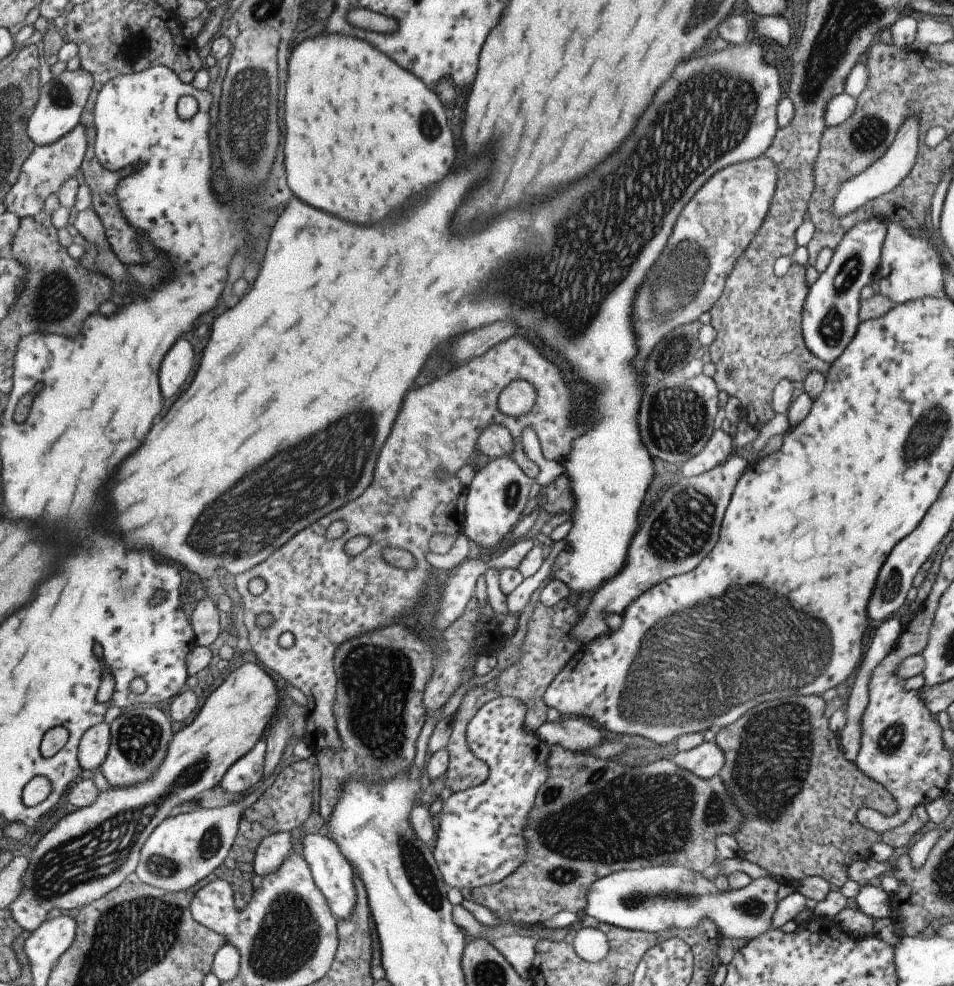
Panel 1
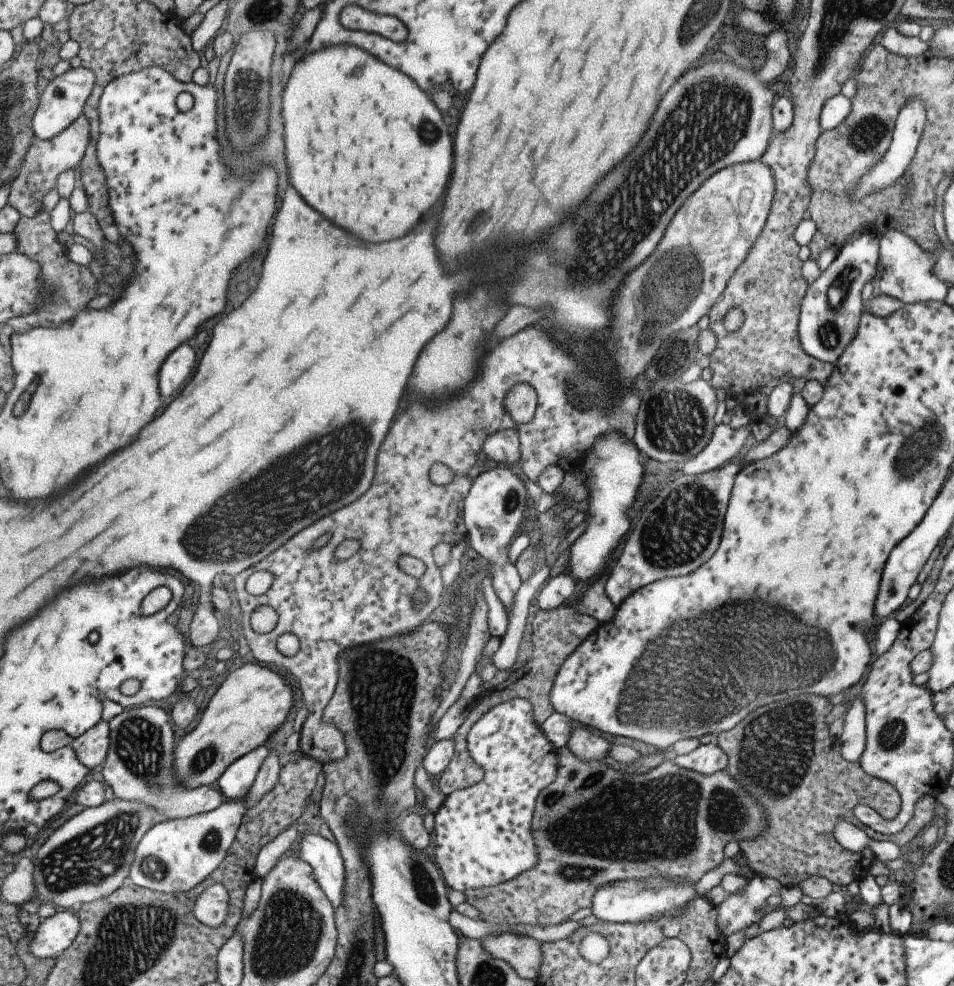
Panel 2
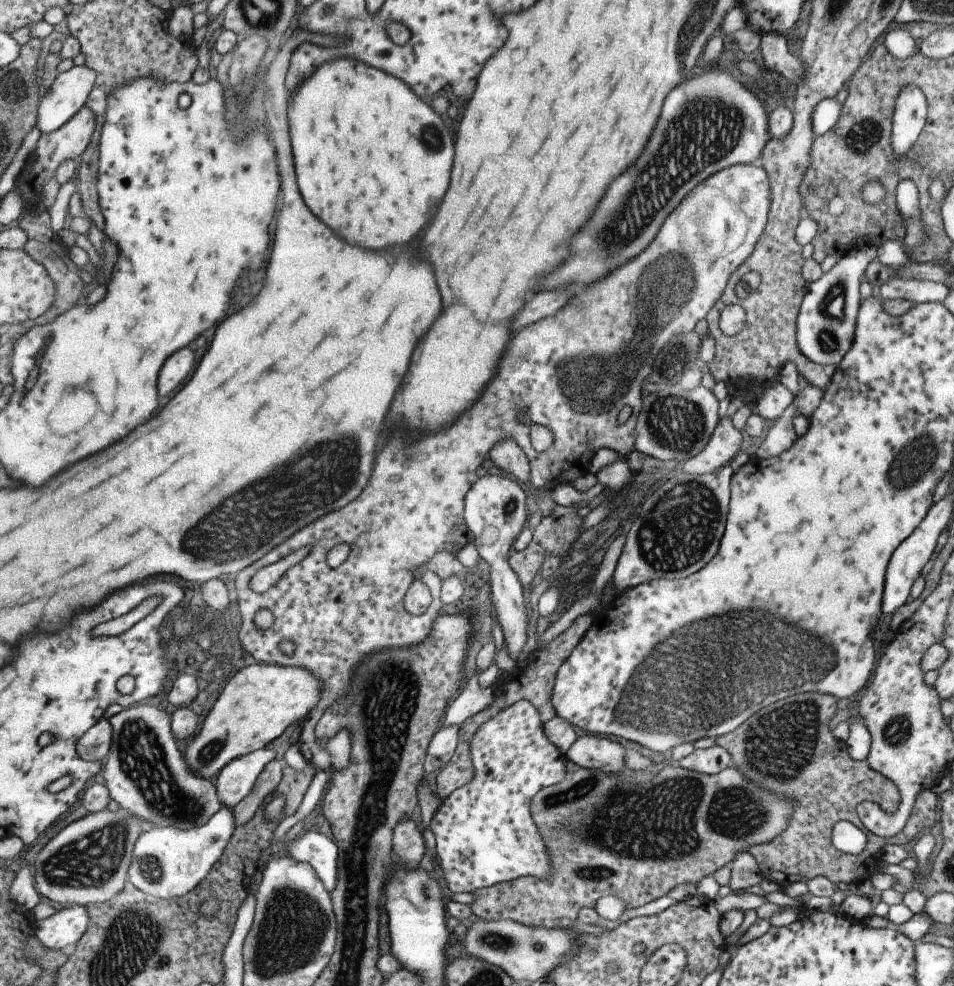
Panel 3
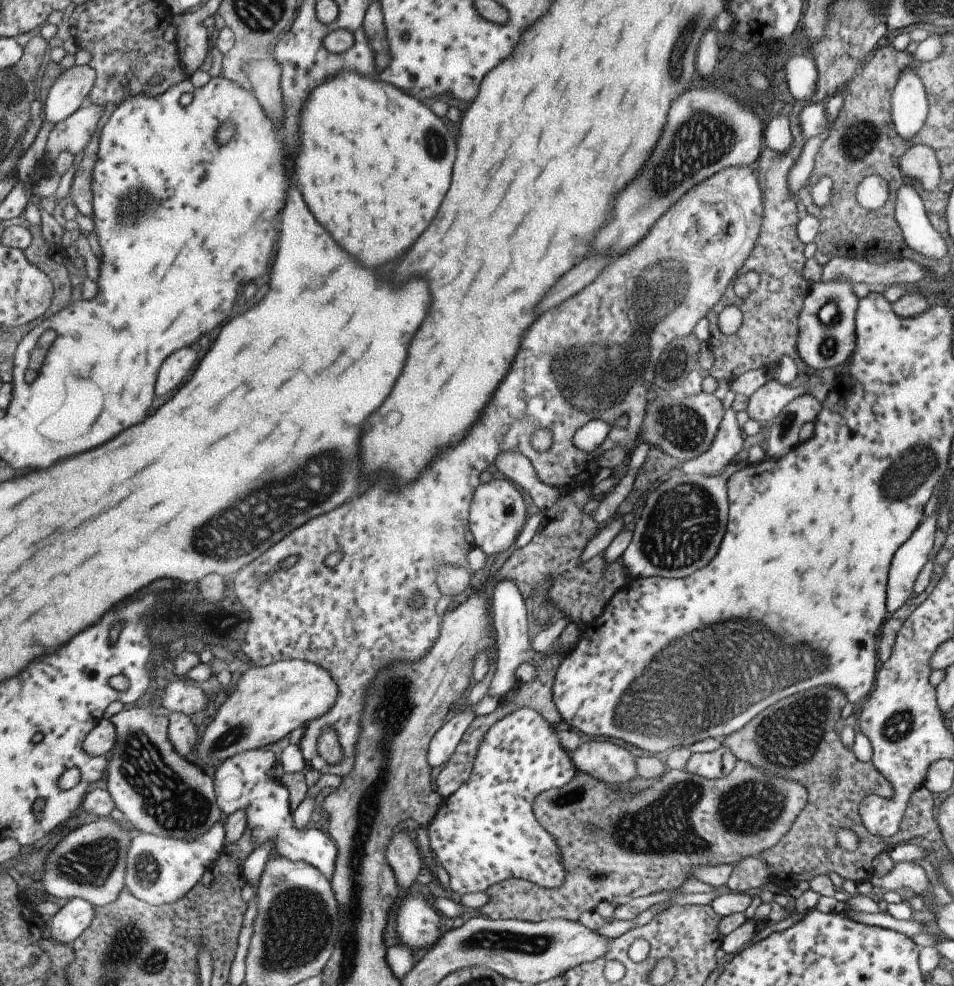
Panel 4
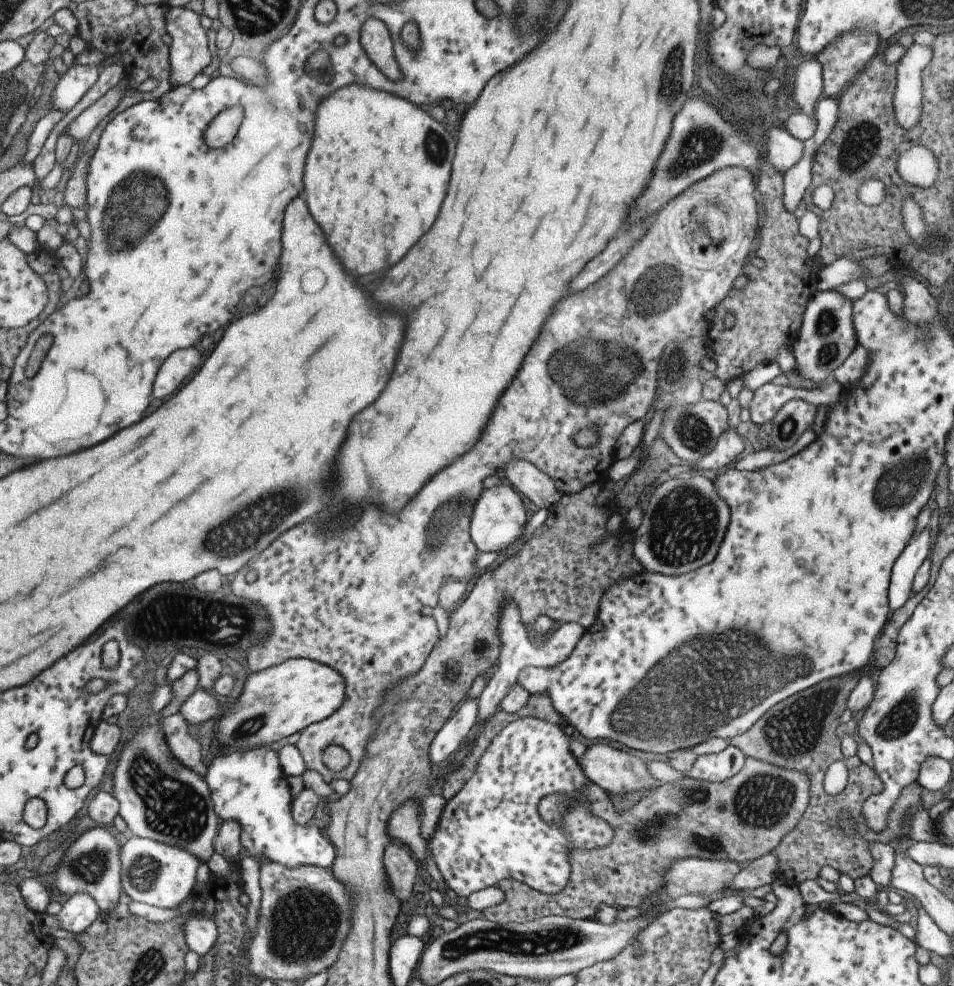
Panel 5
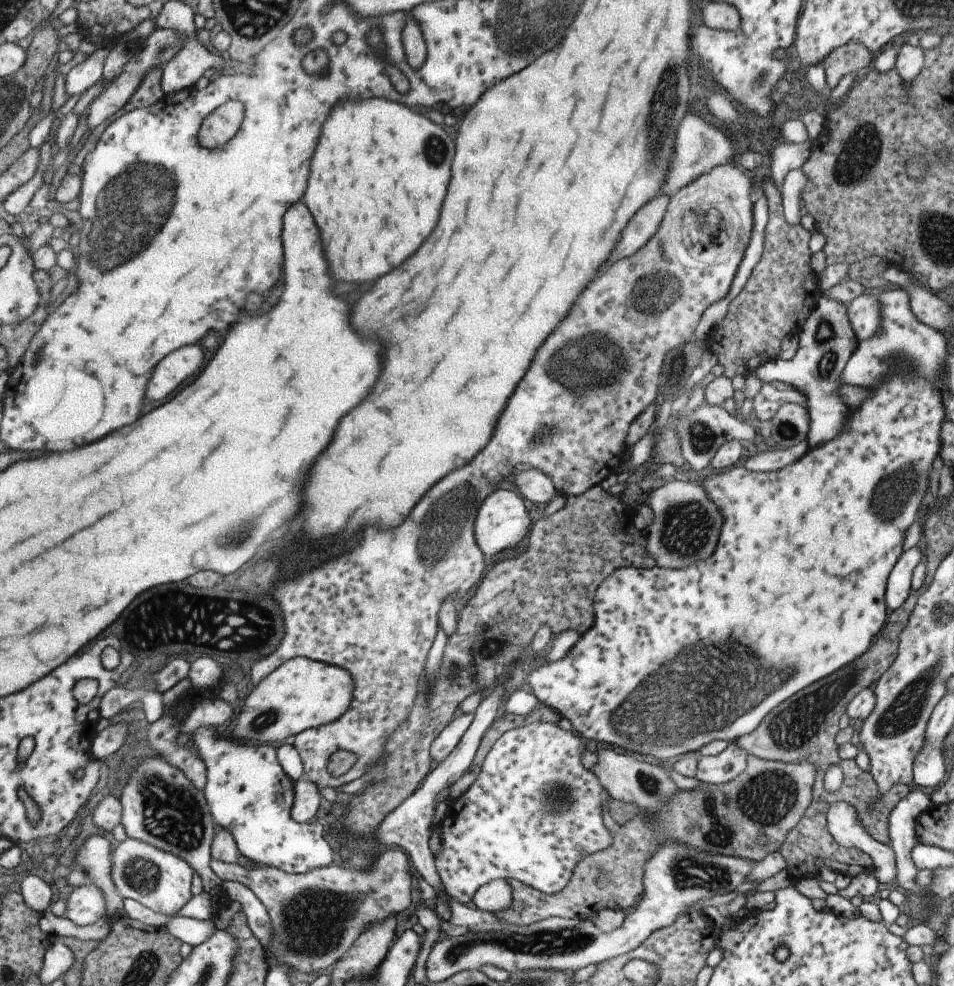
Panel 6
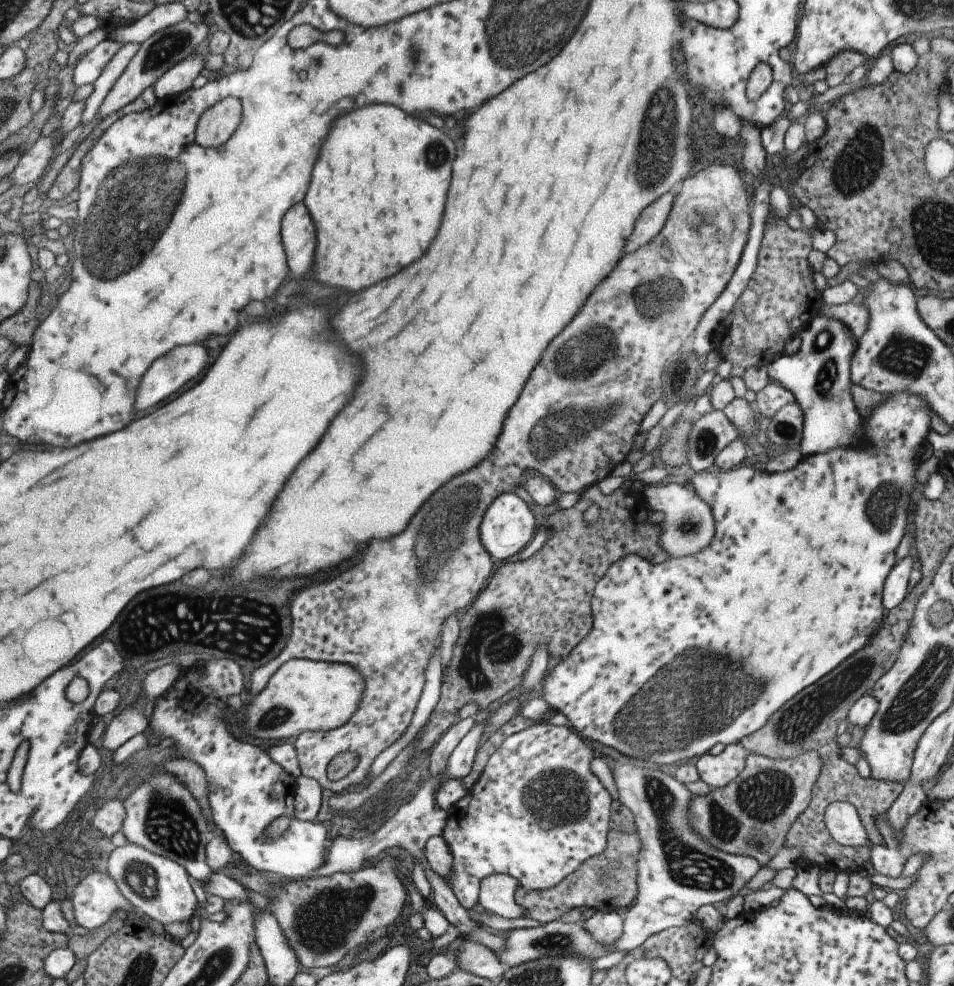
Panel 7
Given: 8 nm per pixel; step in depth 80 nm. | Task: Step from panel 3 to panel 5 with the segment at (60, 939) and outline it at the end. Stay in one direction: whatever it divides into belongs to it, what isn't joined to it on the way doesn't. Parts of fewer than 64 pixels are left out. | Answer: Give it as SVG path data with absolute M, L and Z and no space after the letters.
M81 892L66 901L57 918L67 932L81 935L102 916L101 908L93 896L89 892Z

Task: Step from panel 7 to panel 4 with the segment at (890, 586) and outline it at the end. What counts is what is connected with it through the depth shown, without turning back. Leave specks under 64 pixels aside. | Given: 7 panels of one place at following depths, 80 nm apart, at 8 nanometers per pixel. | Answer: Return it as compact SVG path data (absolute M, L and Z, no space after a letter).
M938 511L922 518L915 531L891 558L885 598L885 610L889 613L895 613L913 595L914 581L933 548Z

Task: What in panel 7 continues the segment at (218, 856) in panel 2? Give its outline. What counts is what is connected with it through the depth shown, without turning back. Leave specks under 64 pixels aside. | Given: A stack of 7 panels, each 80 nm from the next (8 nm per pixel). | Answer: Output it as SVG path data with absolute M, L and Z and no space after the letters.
M129 841L110 854L106 868L107 874L115 880L123 896L151 919L162 925L170 925L189 923L193 918L199 900L191 886L190 872L179 862Z

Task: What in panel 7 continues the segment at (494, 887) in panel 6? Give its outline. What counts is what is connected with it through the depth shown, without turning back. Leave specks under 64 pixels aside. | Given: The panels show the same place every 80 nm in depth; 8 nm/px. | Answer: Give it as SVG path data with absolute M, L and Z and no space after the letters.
M489 874L478 886L477 903L486 913L503 918L522 918L527 910L515 904L514 895L517 886L518 882L513 876Z

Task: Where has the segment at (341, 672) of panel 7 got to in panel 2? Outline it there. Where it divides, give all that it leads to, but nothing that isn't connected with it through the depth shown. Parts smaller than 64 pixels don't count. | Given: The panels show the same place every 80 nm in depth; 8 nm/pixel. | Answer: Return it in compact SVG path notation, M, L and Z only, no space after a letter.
M262 663L241 665L210 700L198 725L175 749L176 779L188 789L217 786L219 777L242 756L262 747L289 718L295 692L281 674Z

